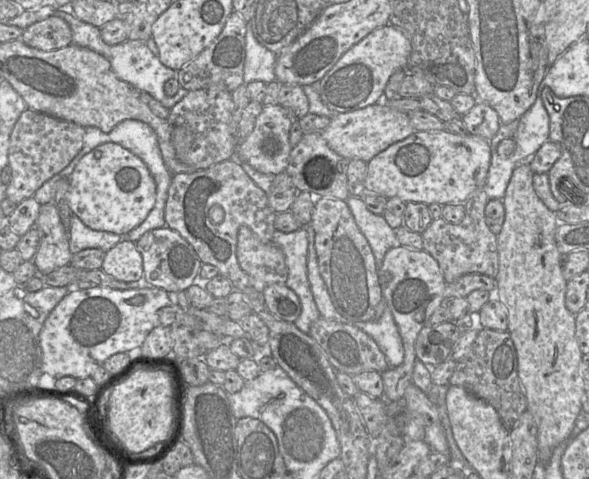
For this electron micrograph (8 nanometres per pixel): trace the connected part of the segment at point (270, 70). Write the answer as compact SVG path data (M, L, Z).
M251 19L246 23L244 84L275 81L277 54L262 46L254 36Z

